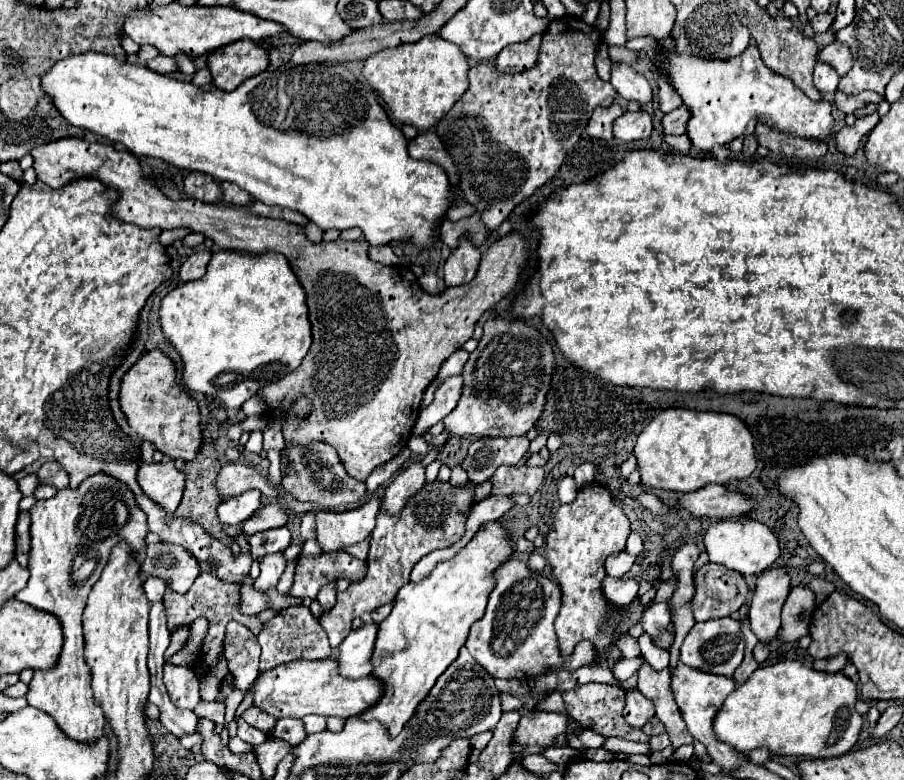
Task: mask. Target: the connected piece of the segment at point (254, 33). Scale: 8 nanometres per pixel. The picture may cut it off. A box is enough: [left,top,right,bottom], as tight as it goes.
[124,2,284,58]

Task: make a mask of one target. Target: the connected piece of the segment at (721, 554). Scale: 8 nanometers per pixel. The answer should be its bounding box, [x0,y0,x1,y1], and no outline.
[704,520,780,576]

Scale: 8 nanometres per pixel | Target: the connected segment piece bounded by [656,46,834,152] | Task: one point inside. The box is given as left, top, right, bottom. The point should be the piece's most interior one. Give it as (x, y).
(724, 95)

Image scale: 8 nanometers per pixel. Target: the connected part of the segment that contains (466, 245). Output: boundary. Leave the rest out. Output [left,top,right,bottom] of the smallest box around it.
[444,238,482,286]

